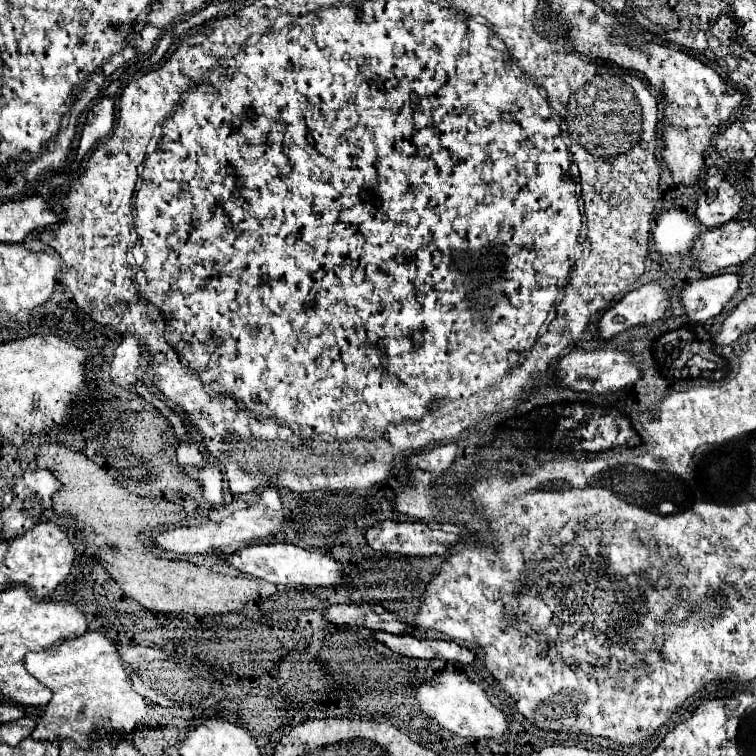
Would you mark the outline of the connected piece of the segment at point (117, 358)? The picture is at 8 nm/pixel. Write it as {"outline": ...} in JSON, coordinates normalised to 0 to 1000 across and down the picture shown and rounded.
{"outline":[[[167,444],[151,466],[148,489],[146,489],[151,508],[161,513],[177,511],[183,505],[180,489],[185,484],[185,476],[188,476],[188,463],[185,463],[183,450],[177,444]]]}

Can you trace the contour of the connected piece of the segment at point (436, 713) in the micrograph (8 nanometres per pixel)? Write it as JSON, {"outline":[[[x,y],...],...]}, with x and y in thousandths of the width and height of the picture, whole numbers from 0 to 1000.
{"outline":[[[587,889],[579,897],[561,902],[552,913],[550,926],[561,944],[571,947],[587,966],[601,971],[624,976],[659,976],[672,968],[669,944],[648,929],[635,905],[624,902],[608,889]]]}

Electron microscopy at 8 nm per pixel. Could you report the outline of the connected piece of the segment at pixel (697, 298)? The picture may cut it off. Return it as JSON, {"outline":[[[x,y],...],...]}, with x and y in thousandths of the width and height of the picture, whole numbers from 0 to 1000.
{"outline":[[[950,362],[907,376],[902,384],[902,397],[910,421],[915,421],[918,426],[931,426],[950,418],[976,381],[976,362]]]}

